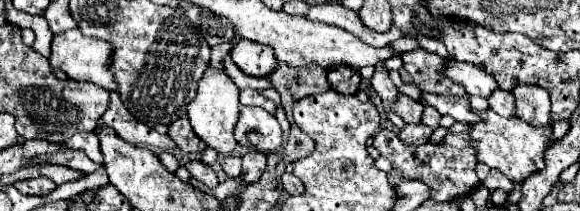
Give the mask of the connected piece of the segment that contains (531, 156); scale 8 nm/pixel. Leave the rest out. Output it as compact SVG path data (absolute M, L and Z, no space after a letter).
M487 110L483 122L471 124L469 136L471 136L471 140L477 142L479 162L487 164L489 168L497 168L507 178L521 184L525 178L529 178L531 174L545 168L543 156L551 142L553 128L551 126L535 128L535 126L529 126L527 122L523 122L521 118L503 118L503 116L495 114L493 110Z

